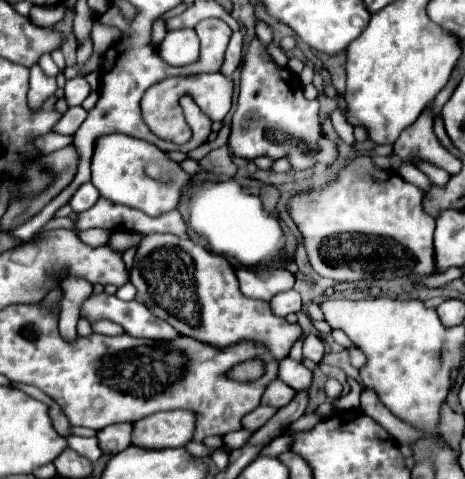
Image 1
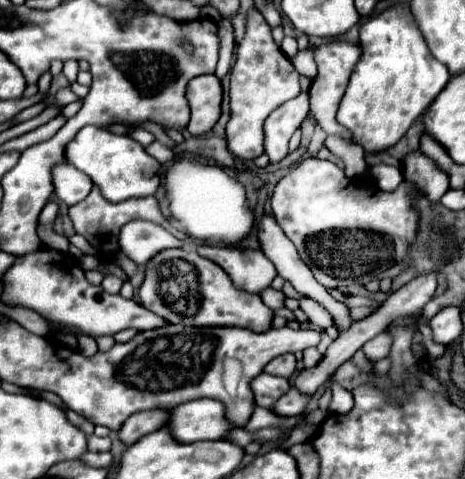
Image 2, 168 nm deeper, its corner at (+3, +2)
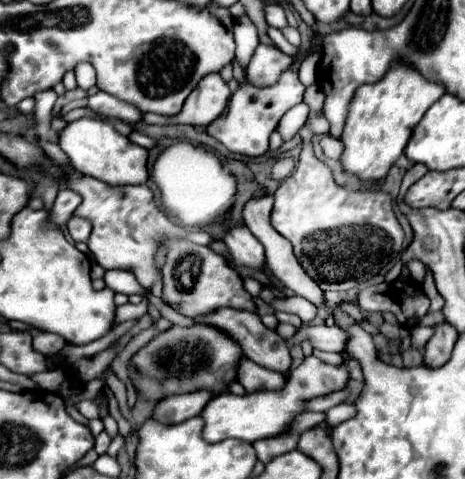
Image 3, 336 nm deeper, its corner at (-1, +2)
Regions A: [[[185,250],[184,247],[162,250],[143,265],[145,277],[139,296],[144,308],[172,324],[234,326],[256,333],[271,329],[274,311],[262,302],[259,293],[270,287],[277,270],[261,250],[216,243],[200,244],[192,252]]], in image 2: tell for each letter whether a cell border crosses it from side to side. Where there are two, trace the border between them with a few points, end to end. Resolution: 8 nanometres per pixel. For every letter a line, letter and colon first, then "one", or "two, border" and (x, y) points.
A: two, border (195, 249), (200, 255), (213, 261), (239, 289), (258, 294)

